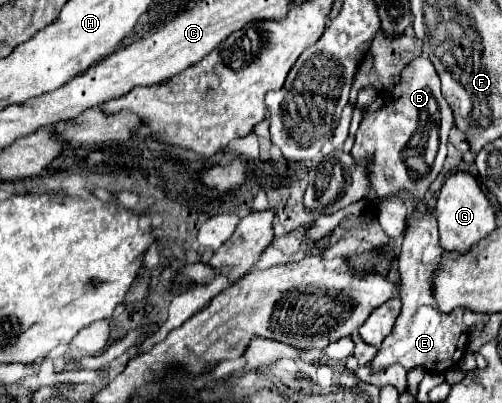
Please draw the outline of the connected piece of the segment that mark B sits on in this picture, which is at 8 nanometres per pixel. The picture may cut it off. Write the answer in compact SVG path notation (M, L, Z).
M419 56L403 70L399 84L381 92L377 100L363 110L351 156L367 168L369 182L379 196L405 190L413 200L423 200L429 184L443 168L451 128L453 114L441 94L439 74L427 56Z

